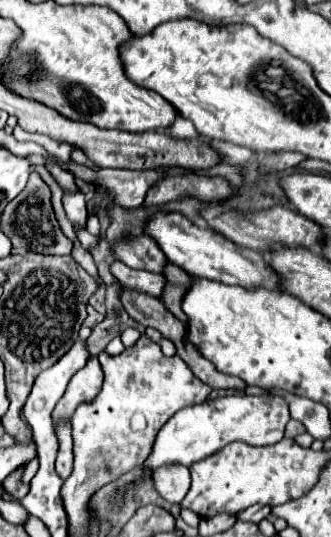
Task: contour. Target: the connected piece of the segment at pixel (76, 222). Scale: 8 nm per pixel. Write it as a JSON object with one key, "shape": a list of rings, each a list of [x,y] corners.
{"shape":[[[83,192],[77,194],[63,194],[63,206],[67,212],[67,218],[71,220],[73,226],[83,226],[87,222],[87,196]]]}

